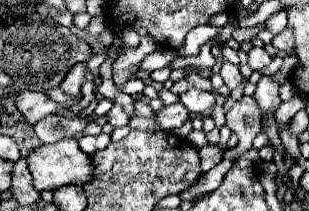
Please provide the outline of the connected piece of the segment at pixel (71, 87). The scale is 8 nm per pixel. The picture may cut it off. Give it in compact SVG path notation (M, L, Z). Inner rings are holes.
M76 64L64 78L64 82L60 84L62 91L80 100L82 98L81 86L86 78L86 66L84 64Z

